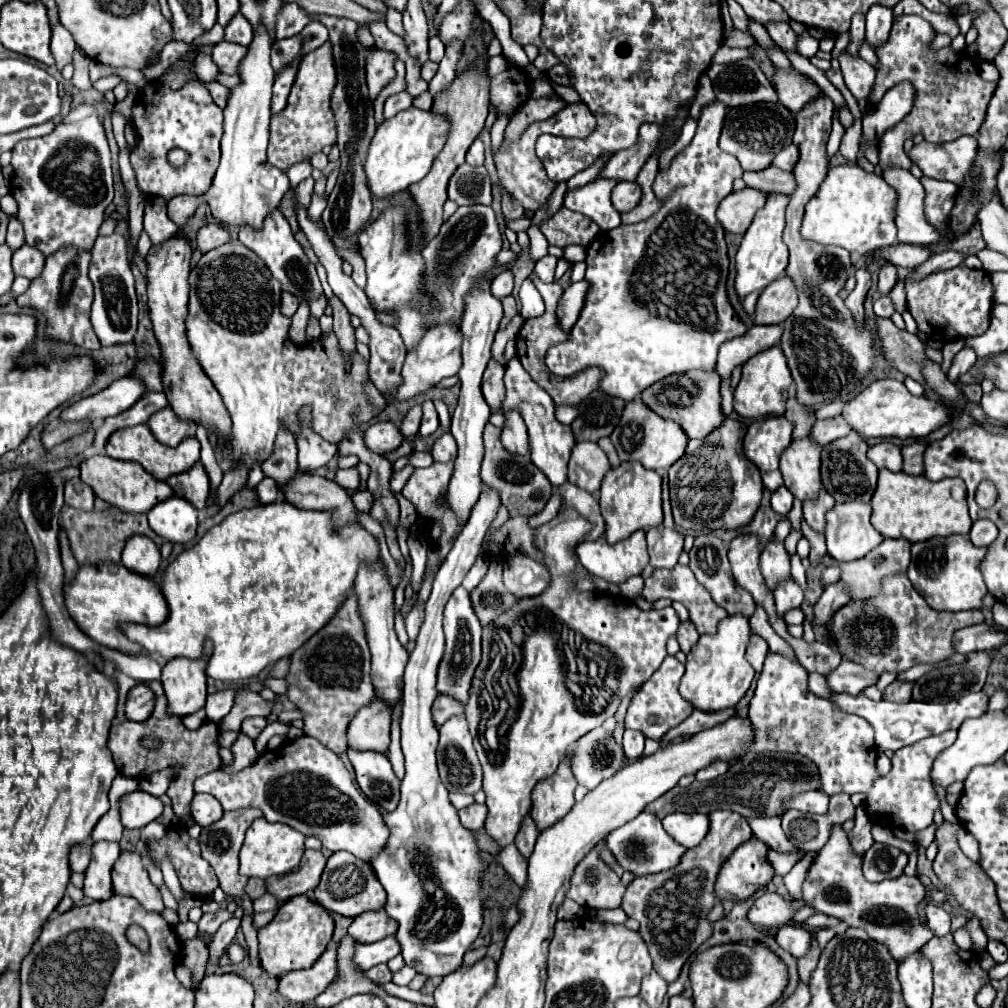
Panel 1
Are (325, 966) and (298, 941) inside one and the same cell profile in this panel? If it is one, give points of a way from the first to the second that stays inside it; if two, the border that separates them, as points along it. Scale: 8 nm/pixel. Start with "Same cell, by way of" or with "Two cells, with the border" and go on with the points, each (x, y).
Two cells, with the border (276, 979), (292, 971), (309, 969), (327, 949)

